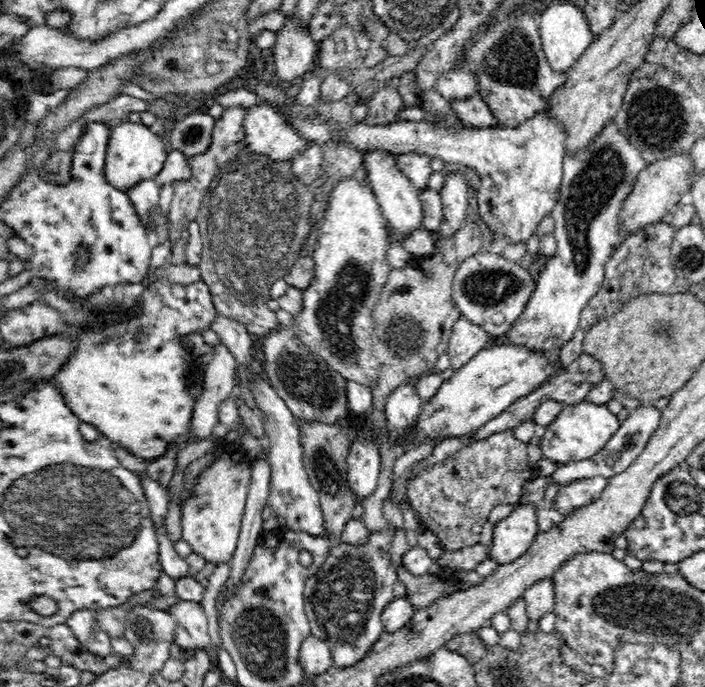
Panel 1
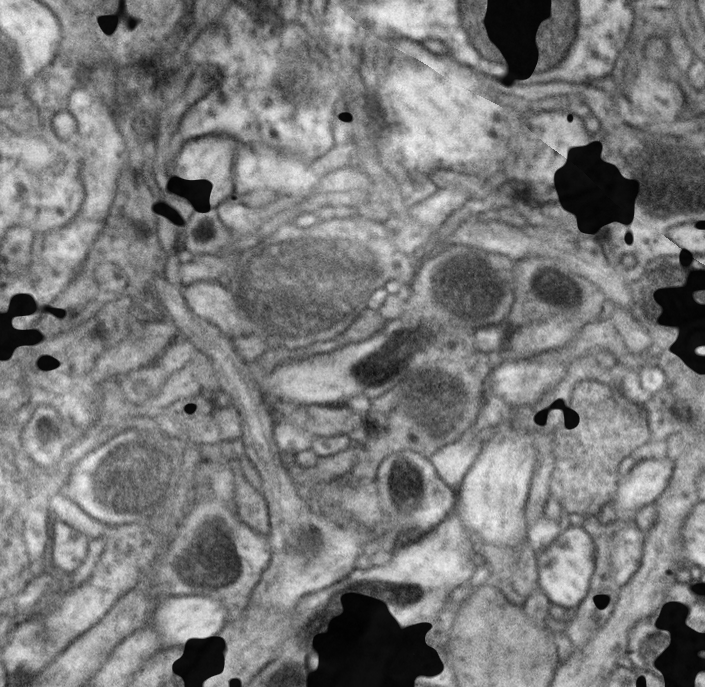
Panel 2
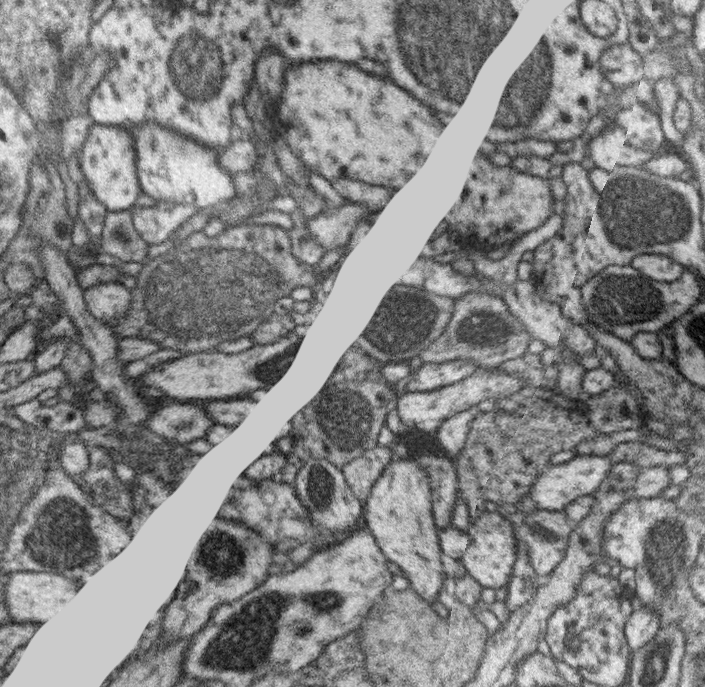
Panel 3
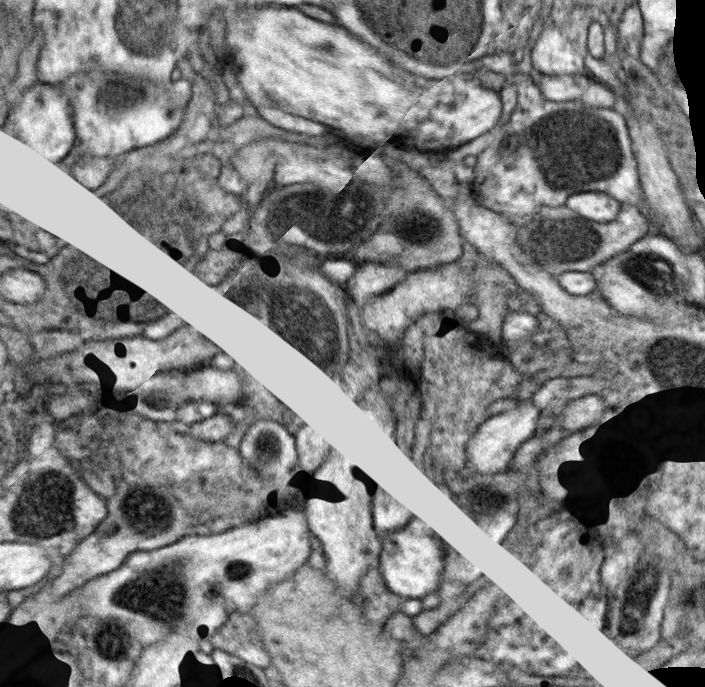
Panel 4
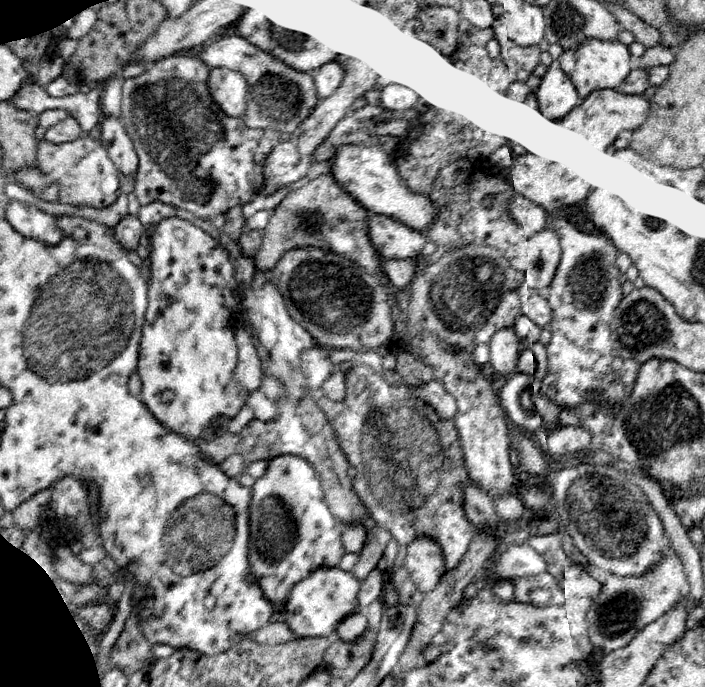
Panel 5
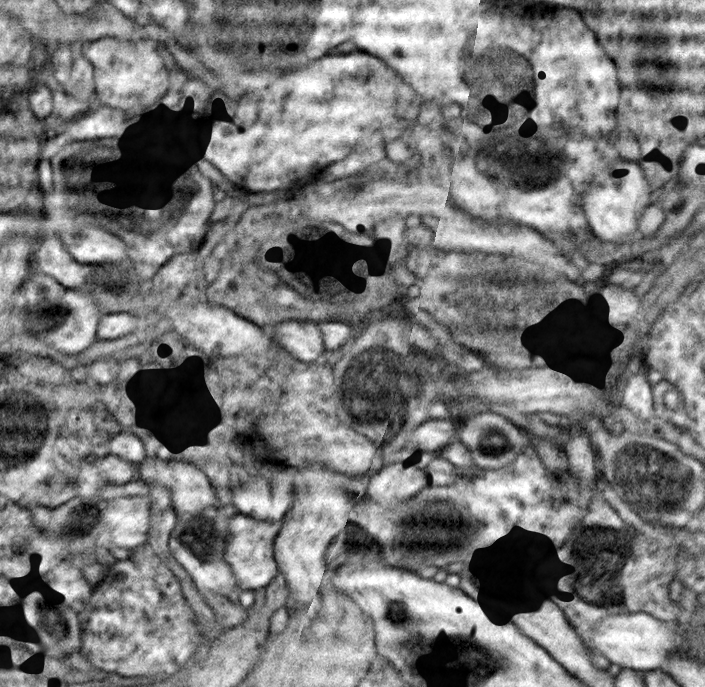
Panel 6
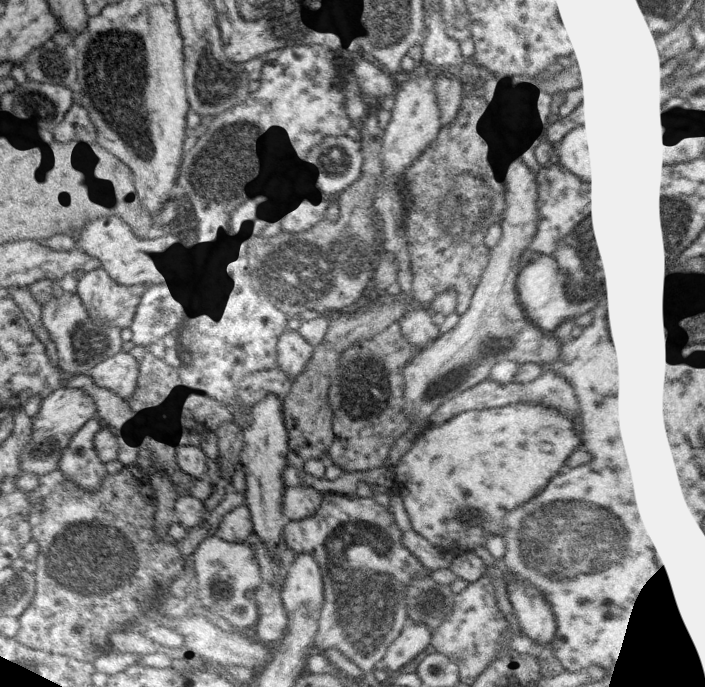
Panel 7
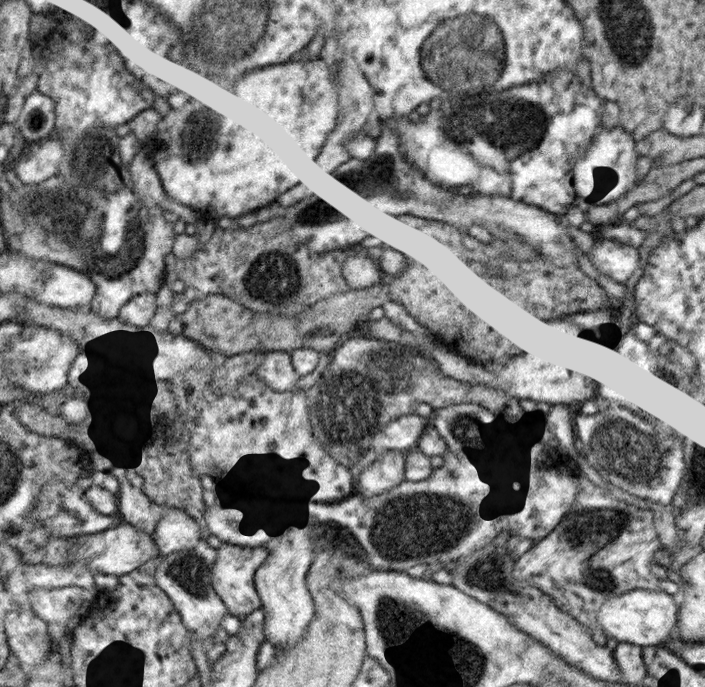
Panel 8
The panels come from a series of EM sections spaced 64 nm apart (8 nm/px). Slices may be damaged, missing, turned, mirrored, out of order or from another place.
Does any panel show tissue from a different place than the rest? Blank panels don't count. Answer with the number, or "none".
none

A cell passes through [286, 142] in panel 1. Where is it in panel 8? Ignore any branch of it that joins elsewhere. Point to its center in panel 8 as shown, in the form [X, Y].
[617, 260]

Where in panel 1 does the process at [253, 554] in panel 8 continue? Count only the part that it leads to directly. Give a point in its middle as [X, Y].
[579, 432]

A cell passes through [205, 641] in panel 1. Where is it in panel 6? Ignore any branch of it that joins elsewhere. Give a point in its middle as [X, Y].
[126, 73]

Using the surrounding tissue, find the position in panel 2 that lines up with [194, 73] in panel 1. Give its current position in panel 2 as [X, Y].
[142, 242]

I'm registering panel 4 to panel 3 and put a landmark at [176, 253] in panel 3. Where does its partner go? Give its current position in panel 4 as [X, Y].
[112, 195]

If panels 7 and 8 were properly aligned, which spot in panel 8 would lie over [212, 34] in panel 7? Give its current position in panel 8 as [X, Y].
[531, 592]

